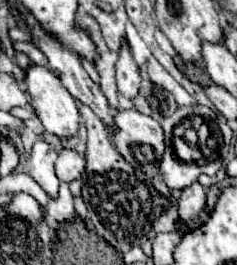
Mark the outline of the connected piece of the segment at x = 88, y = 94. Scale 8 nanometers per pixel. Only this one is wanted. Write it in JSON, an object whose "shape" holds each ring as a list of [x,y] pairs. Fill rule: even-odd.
{"shape":[[[33,35],[37,47],[47,55],[49,59],[49,69],[61,79],[61,83],[69,89],[69,93],[79,99],[81,103],[89,105],[93,109],[93,113],[111,129],[113,129],[113,115],[111,115],[111,107],[107,103],[107,97],[103,95],[101,87],[87,75],[87,71],[83,69],[81,61],[69,51],[63,49],[63,45],[55,45],[55,41],[51,41],[51,37],[39,39],[37,35]]]}

